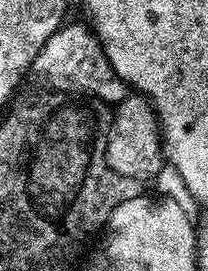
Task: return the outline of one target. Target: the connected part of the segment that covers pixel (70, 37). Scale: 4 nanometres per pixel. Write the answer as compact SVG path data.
M82 22L64 24L50 35L32 63L32 72L38 74L50 88L55 87L83 87L108 97L123 95L126 88L123 80L115 77L108 59L104 55L99 39L91 29Z

